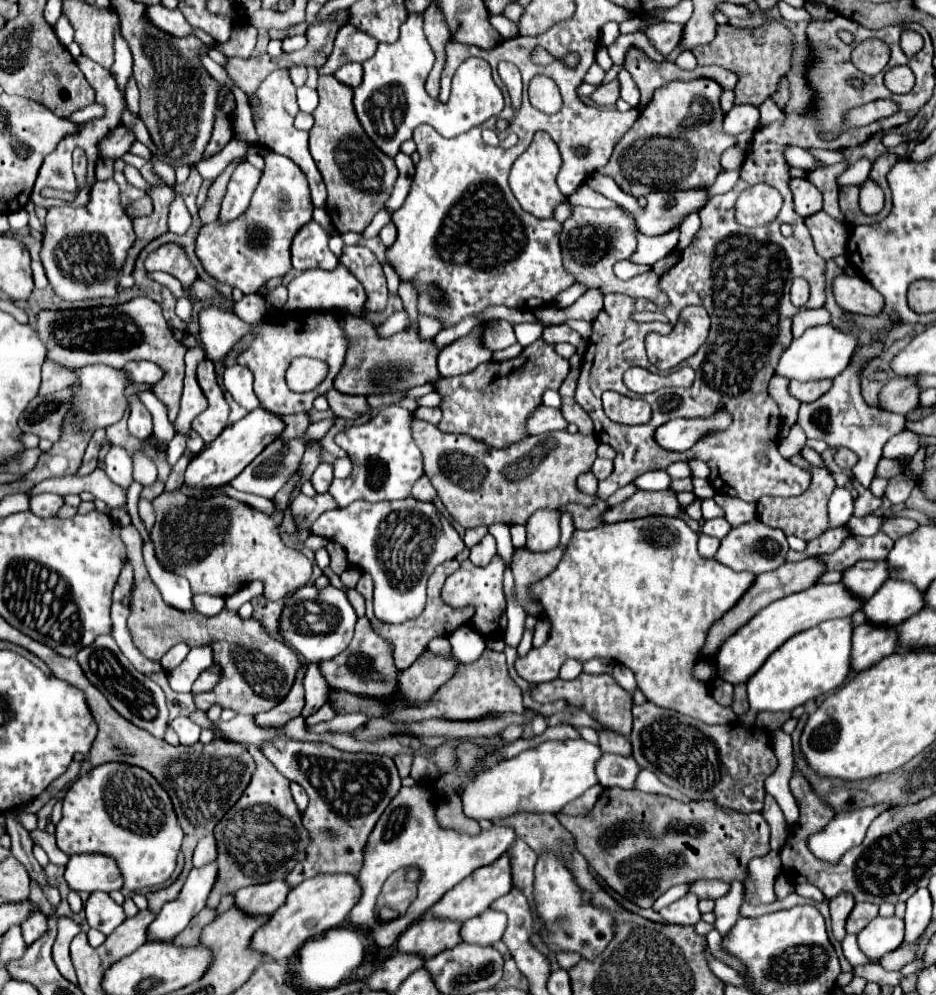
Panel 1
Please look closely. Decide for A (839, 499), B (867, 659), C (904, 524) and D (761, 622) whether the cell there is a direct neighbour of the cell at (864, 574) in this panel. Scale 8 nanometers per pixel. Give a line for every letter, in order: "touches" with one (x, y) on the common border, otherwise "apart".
A: apart
B: apart
C: apart
D: touches (850, 593)

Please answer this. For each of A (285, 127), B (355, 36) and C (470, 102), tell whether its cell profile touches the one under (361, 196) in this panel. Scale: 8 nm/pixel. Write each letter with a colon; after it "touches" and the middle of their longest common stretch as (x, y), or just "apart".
A: touches (317, 169)
B: touches (327, 74)
C: touches (363, 128)

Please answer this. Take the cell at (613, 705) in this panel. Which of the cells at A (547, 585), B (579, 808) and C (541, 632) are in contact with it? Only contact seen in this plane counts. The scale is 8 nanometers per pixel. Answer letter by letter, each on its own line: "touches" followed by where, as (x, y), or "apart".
A: touches (547, 681)
B: apart
C: apart

